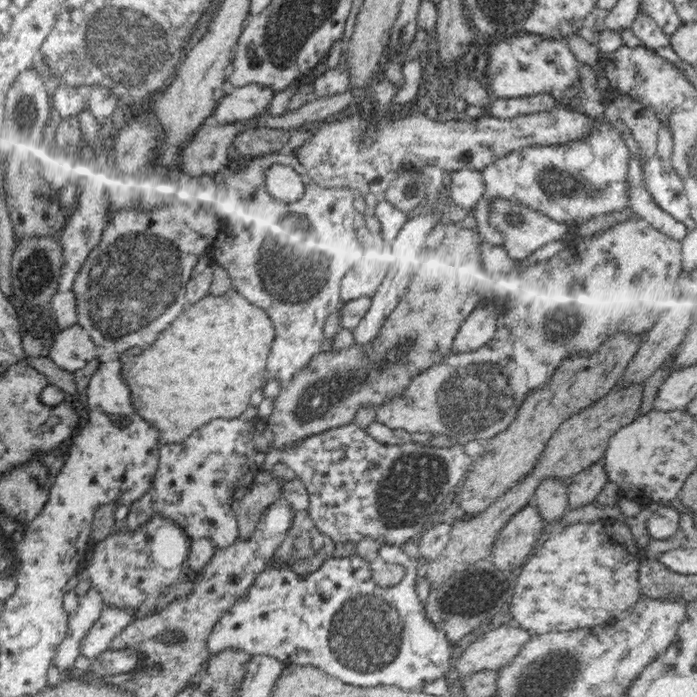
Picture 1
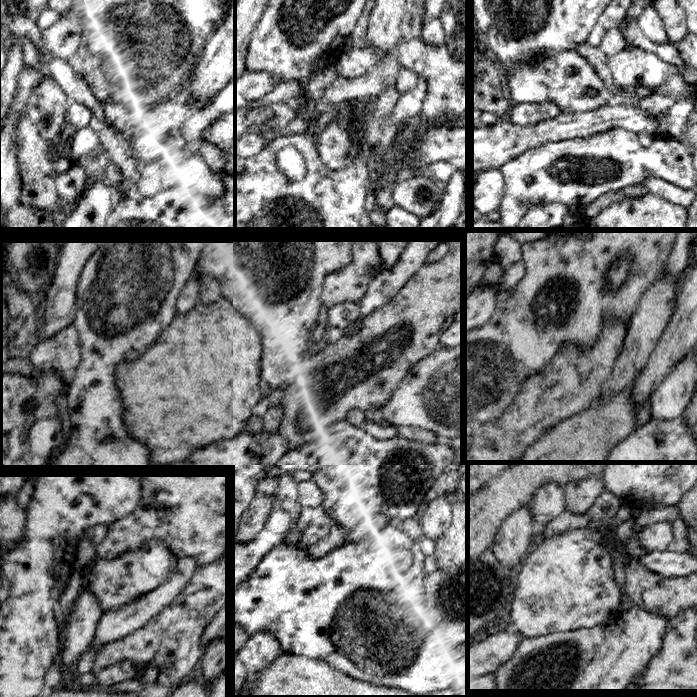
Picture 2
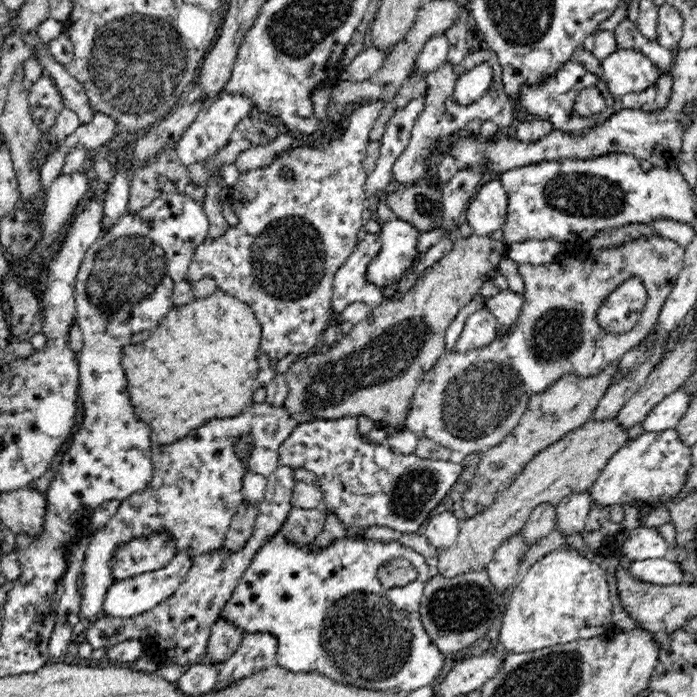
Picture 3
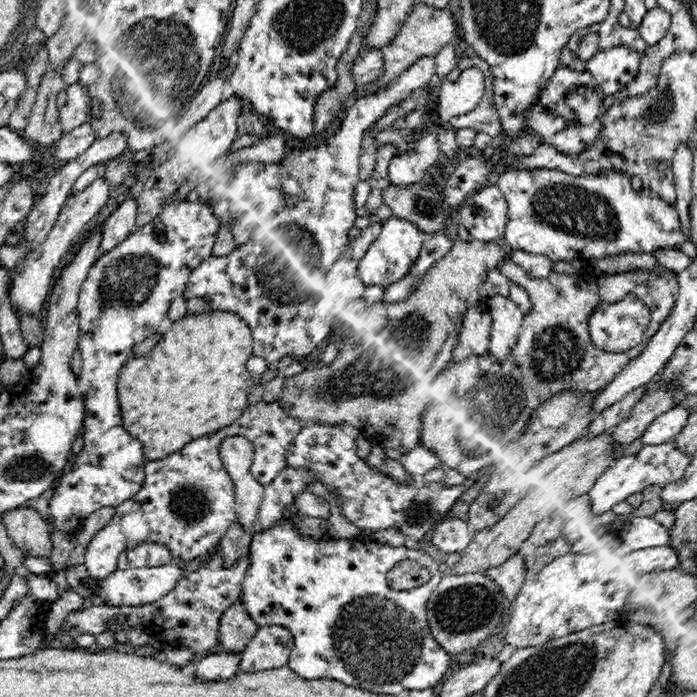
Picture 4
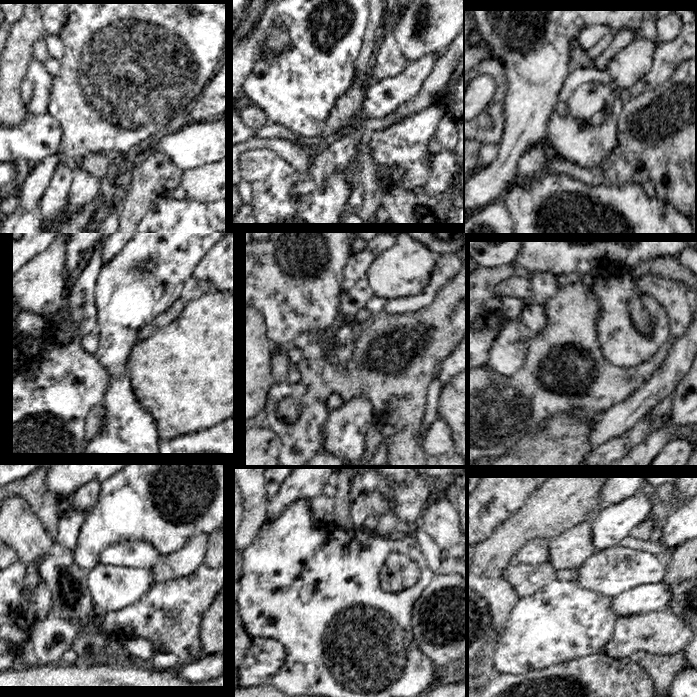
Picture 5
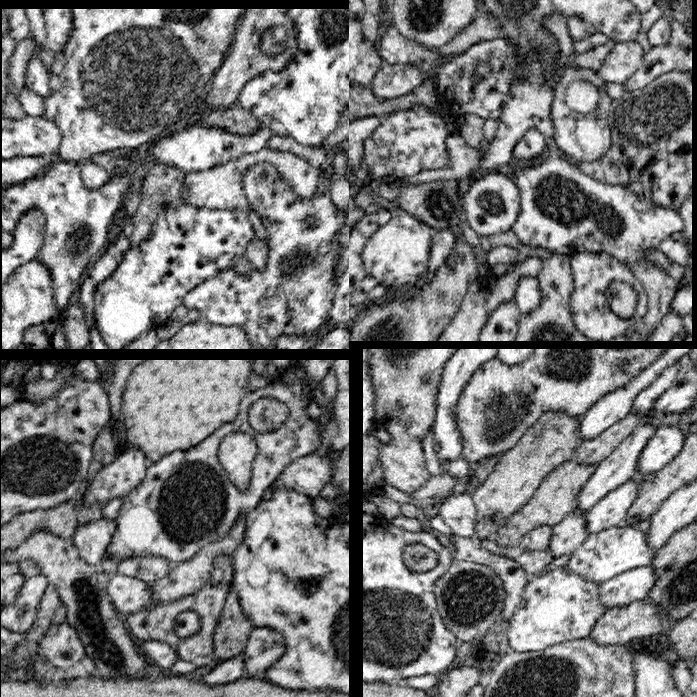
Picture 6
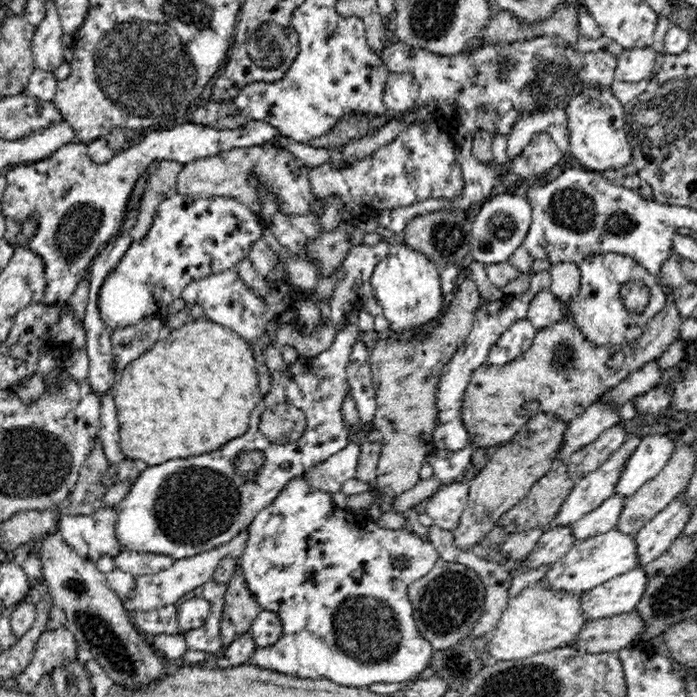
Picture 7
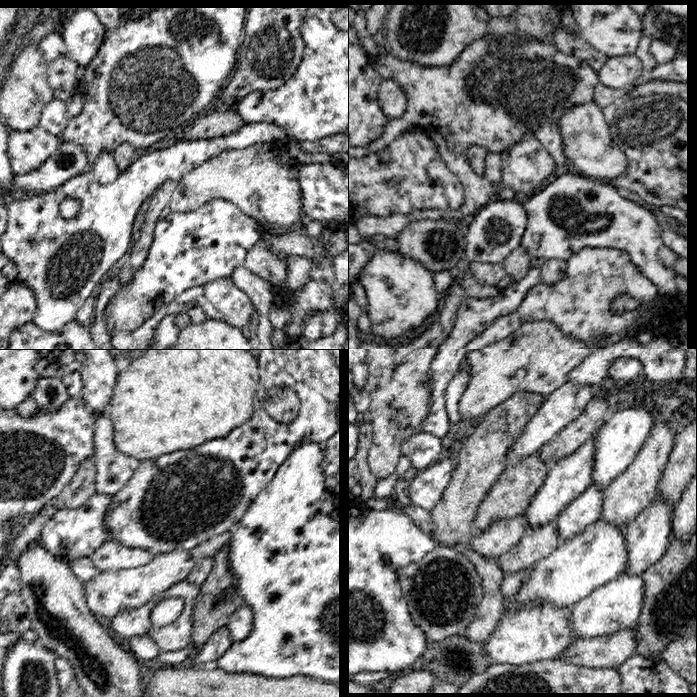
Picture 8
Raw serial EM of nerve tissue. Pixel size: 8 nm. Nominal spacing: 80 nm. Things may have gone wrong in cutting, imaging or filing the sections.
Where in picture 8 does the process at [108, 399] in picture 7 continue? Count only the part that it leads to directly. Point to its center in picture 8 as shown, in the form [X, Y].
[115, 470]

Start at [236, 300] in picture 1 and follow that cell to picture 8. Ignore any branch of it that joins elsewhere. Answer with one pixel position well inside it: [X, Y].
[200, 385]

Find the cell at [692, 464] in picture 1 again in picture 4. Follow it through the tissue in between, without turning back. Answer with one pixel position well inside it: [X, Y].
[658, 464]

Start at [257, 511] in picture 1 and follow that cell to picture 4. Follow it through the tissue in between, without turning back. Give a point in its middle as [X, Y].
[234, 546]

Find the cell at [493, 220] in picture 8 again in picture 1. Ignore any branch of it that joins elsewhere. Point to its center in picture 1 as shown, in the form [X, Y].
[466, 187]

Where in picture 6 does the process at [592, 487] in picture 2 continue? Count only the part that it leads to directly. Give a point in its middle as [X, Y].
[568, 537]

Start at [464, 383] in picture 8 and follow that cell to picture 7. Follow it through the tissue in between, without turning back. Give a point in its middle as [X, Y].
[448, 465]

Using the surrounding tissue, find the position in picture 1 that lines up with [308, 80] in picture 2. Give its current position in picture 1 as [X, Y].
[295, 98]

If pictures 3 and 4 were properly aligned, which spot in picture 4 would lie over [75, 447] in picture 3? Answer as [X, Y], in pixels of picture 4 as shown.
[70, 464]

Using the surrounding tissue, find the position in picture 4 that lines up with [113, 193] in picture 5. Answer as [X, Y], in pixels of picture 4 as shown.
[132, 190]

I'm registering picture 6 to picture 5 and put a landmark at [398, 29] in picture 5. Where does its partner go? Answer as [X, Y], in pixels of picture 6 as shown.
[398, 15]

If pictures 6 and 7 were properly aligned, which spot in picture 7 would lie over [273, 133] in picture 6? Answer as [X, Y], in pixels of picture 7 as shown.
[267, 132]

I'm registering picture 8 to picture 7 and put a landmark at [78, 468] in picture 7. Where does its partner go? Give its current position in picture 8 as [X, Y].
[67, 465]

